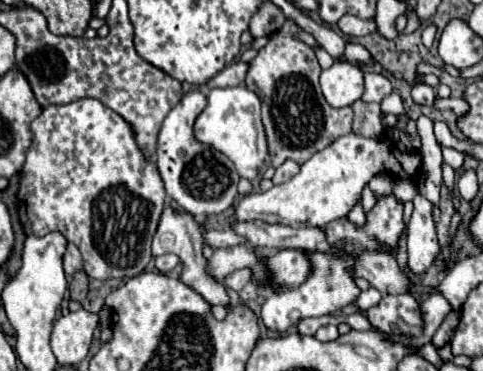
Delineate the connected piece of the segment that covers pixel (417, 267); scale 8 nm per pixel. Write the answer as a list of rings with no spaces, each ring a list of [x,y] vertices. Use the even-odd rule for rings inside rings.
[[[417,195],[413,199],[413,215],[411,221],[407,225],[407,249],[409,249],[409,269],[415,275],[425,273],[437,253],[439,253],[439,243],[437,243],[437,235],[435,235],[435,225],[433,225],[433,217],[431,217],[431,209],[433,205],[423,197]]]

